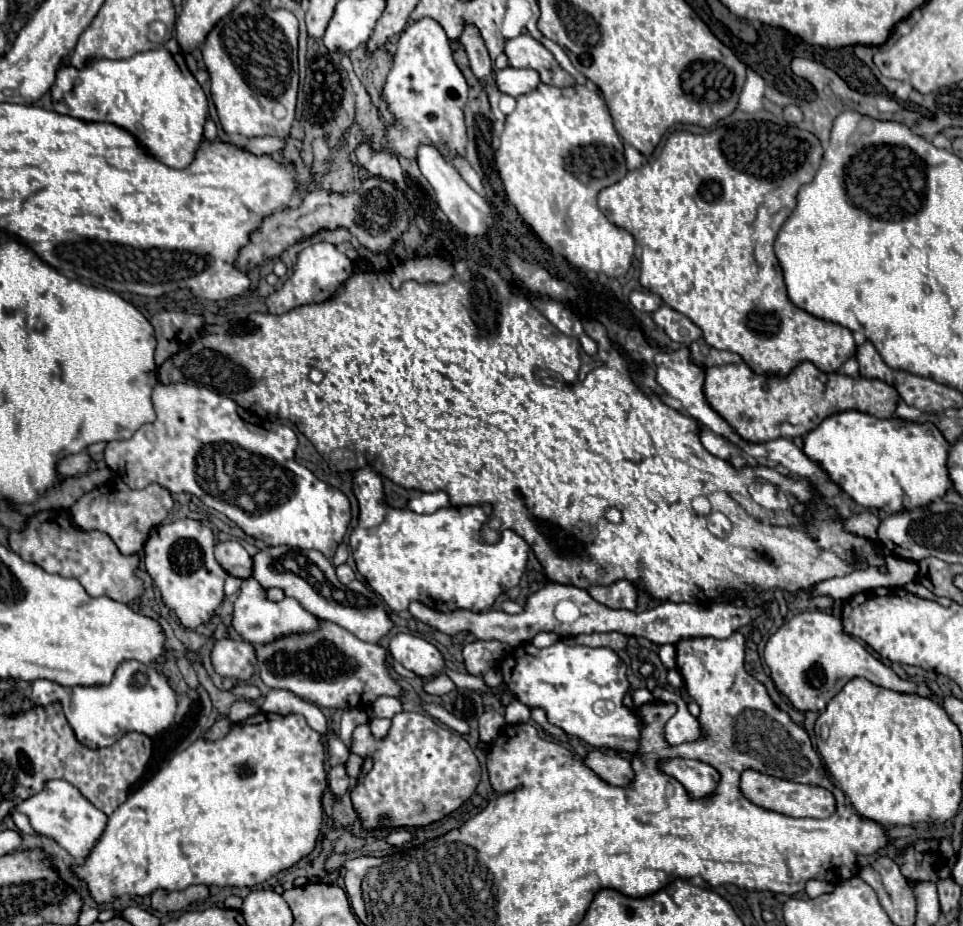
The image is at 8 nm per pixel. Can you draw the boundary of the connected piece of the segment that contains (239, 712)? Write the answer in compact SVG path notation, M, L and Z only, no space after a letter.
M240 700L240 702L232 704L232 708L230 708L230 720L232 722L242 722L242 720L246 720L246 718L258 714L258 712L260 712L260 708L256 704Z

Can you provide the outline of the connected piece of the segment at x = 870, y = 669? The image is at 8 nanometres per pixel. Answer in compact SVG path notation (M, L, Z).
M814 610L814 612L800 612L792 620L784 622L774 636L766 642L766 666L770 668L770 678L774 686L788 696L792 706L800 712L822 712L830 698L842 690L842 686L862 676L882 688L890 688L904 694L920 694L928 696L930 690L926 684L914 684L902 680L892 668L884 666L876 660L856 638L842 632L842 622L832 614Z

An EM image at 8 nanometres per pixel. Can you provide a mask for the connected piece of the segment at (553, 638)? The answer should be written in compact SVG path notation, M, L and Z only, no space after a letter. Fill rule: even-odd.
M540 632L540 634L532 640L532 644L534 644L536 648L546 648L546 646L558 642L558 640L560 640L560 638L558 638L556 634L552 634L552 632Z

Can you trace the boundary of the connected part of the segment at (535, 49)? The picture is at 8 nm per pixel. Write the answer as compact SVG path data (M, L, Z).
M520 34L512 40L506 40L504 52L508 56L510 66L514 68L534 68L540 74L540 80L550 86L572 86L574 78L560 68L554 54L540 44L530 34Z

